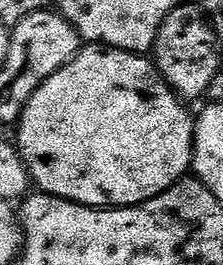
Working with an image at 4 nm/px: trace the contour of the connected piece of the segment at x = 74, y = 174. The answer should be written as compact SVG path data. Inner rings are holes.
M83 48L80 49L73 61L62 66L57 72L53 72L53 76L49 76L49 80L40 84L37 92L33 92L33 96L25 104L23 114L17 123L17 129L19 129L17 149L31 174L32 183L44 194L52 194L65 199L67 202L75 202L78 206L96 208L139 206L143 202L153 200L157 195L165 193L192 169L195 152L195 118L183 106L186 106L184 99L180 98L167 85L167 81L159 72L159 67L150 57L130 54L128 50Z

